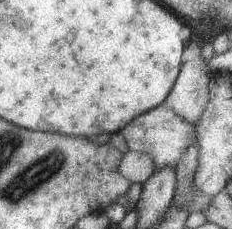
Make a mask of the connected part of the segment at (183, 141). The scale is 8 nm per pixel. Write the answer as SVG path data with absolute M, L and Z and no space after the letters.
M165 103L133 119L122 129L121 133L125 137L129 149L152 155L157 170L165 166L177 167L188 147L192 146L193 142L197 142L195 126L189 123L188 120L183 119Z

